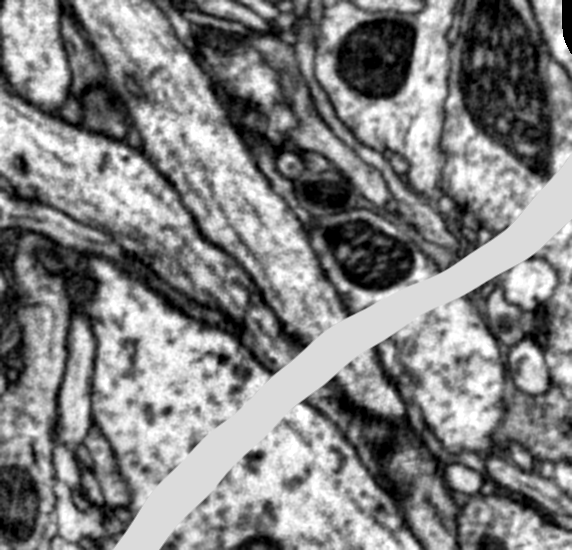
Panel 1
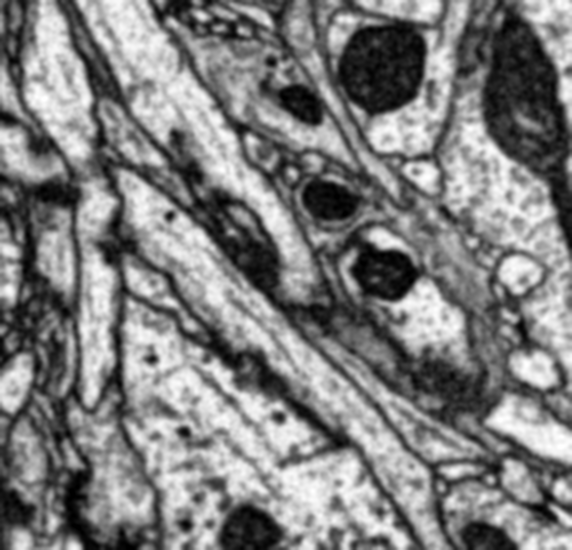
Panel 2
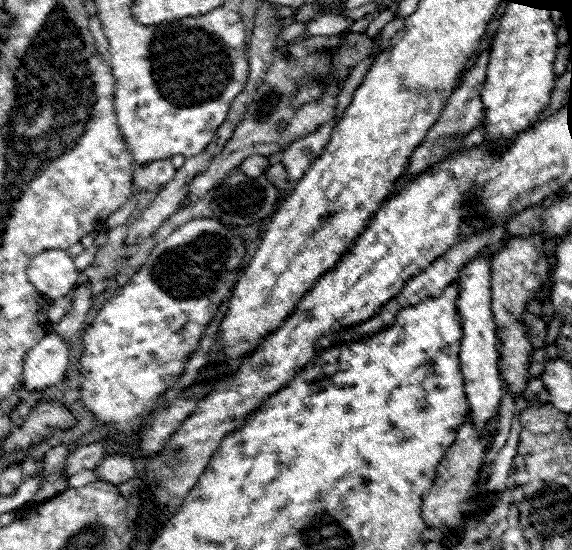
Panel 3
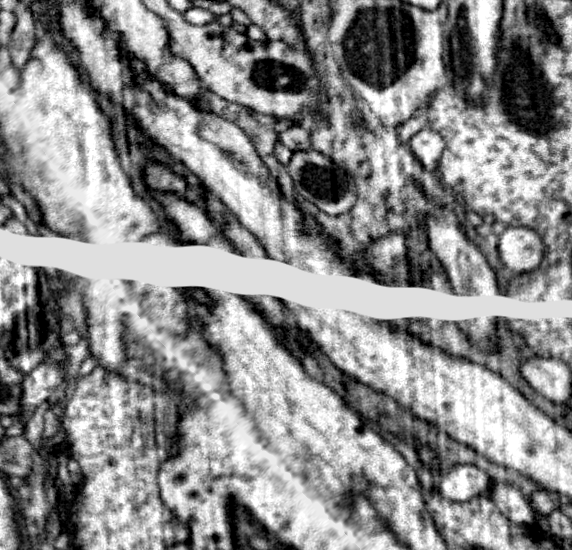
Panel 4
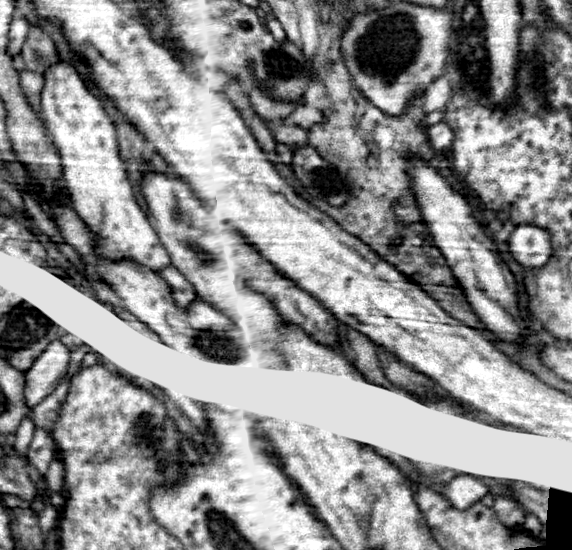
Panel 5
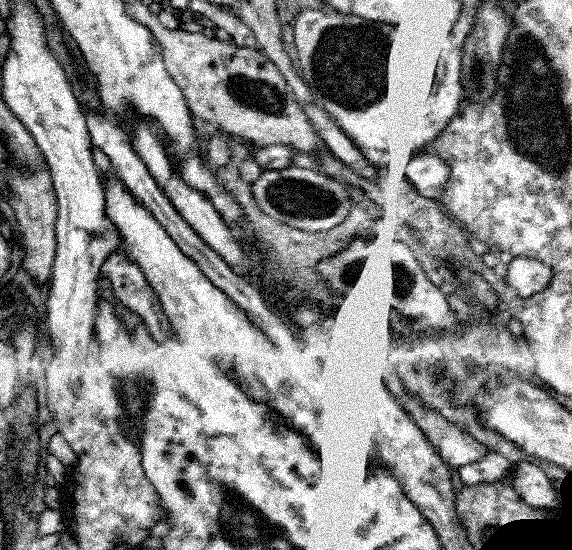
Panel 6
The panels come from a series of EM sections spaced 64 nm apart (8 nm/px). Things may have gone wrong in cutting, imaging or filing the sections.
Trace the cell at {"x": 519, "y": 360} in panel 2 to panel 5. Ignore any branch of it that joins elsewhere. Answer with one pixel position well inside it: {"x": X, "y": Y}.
{"x": 568, "y": 359}

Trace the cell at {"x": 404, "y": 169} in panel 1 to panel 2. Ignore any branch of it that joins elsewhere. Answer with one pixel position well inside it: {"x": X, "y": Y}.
{"x": 424, "y": 174}

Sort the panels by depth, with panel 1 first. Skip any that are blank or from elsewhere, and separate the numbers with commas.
1, 3, 2, 6, 4, 5

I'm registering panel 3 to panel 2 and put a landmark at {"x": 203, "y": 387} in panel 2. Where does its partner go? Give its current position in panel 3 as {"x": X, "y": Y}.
{"x": 368, "y": 387}

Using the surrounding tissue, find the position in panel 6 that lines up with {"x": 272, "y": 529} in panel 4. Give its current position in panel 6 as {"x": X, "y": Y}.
{"x": 260, "y": 504}

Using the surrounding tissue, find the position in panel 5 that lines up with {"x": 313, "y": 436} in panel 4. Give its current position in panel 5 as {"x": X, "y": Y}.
{"x": 308, "y": 444}

